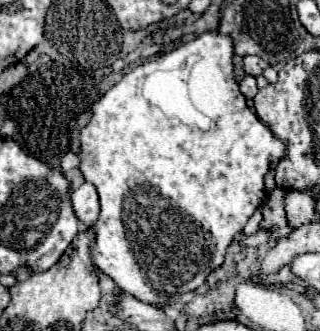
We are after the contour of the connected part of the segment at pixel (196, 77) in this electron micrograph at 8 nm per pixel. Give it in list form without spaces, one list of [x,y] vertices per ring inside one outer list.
[[[205,32],[197,36],[195,40],[167,52],[161,56],[155,56],[139,66],[135,66],[129,74],[123,76],[119,84],[115,84],[111,90],[107,90],[95,104],[93,104],[93,118],[91,122],[79,132],[79,170],[85,178],[85,182],[93,184],[97,188],[99,200],[101,200],[101,214],[95,224],[95,244],[91,248],[91,258],[95,266],[105,272],[125,294],[131,294],[133,298],[165,308],[175,298],[181,298],[187,292],[197,290],[207,276],[219,268],[225,260],[225,252],[229,244],[235,240],[237,234],[241,234],[243,226],[247,224],[249,216],[255,212],[255,208],[263,202],[265,186],[263,176],[269,172],[271,164],[281,160],[285,154],[285,144],[279,138],[273,138],[273,132],[255,116],[255,112],[249,110],[245,96],[239,92],[239,84],[233,78],[233,42],[229,36],[223,36],[219,32]]]

